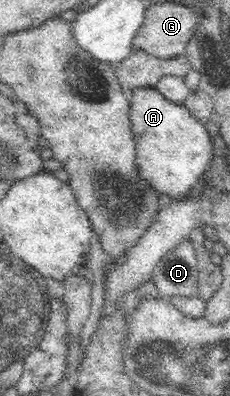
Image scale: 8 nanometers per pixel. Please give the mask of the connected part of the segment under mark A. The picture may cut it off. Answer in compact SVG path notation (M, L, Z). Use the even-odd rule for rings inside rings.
M136 86L128 90L130 133L134 141L134 170L166 200L185 198L209 166L212 151L206 128L180 104L166 100L155 87Z

